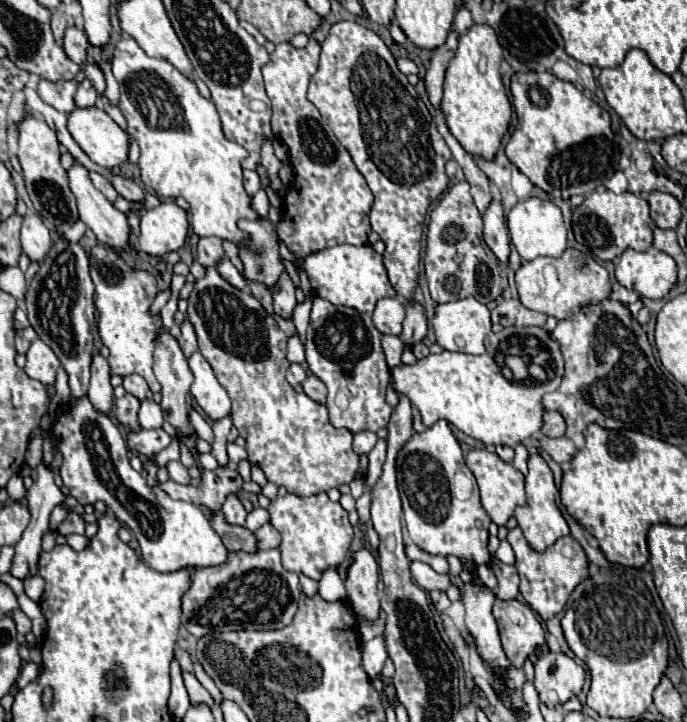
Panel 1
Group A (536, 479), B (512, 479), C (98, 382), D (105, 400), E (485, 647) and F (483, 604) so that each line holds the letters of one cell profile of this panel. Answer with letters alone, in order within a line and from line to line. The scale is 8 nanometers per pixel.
A
B
C D
E F

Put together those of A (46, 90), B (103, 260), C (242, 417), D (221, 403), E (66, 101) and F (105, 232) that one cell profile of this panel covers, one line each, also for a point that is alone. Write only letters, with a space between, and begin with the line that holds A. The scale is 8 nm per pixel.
A E
B
C
D
F

